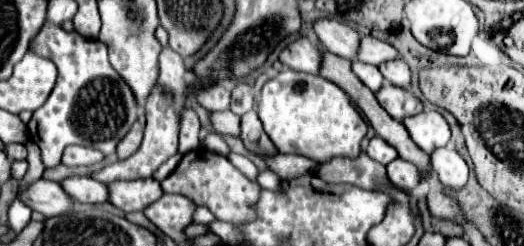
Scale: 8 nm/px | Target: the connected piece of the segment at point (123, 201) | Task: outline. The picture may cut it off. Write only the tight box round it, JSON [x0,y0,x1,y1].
[104,177,162,213]

